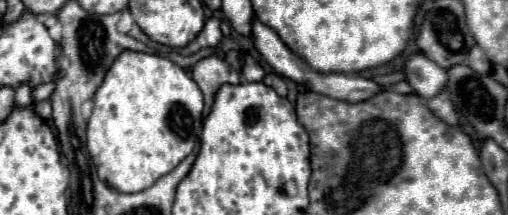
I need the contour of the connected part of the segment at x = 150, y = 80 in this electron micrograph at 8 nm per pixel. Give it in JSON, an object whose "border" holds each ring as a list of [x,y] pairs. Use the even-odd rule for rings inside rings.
{"border":[[[124,51],[110,67],[94,101],[96,109],[88,121],[88,152],[100,179],[120,193],[144,191],[156,183],[192,153],[202,133],[202,91],[182,67],[158,55]]]}

